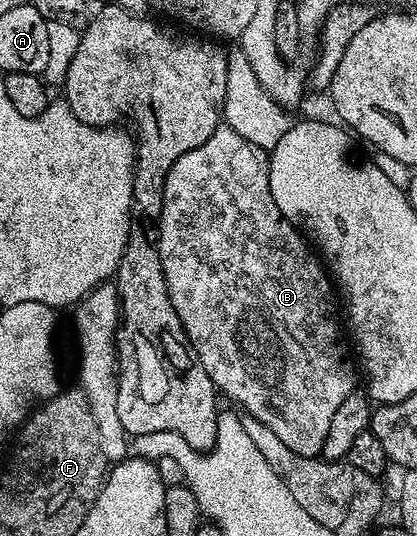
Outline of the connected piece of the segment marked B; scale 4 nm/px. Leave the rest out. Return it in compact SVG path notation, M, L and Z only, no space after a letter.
M220 124L216 132L212 132L212 136L204 140L204 144L192 148L192 152L184 152L184 156L180 156L176 164L172 164L164 180L162 216L158 220L157 228L160 264L164 268L164 280L168 284L172 308L176 308L176 316L180 316L182 331L188 336L200 364L204 364L204 372L208 372L208 376L213 380L215 391L222 393L223 390L232 401L243 406L241 409L245 413L251 414L260 424L272 428L280 444L288 444L292 452L309 458L321 455L322 445L328 436L328 428L332 424L336 408L344 404L347 396L355 393L354 370L346 359L346 346L342 343L342 334L338 331L338 318L334 315L336 294L332 289L332 279L319 255L311 249L298 227L283 218L280 208L276 208L276 200L272 200L269 153L244 140L244 136L240 136L240 132L236 132L232 127Z

